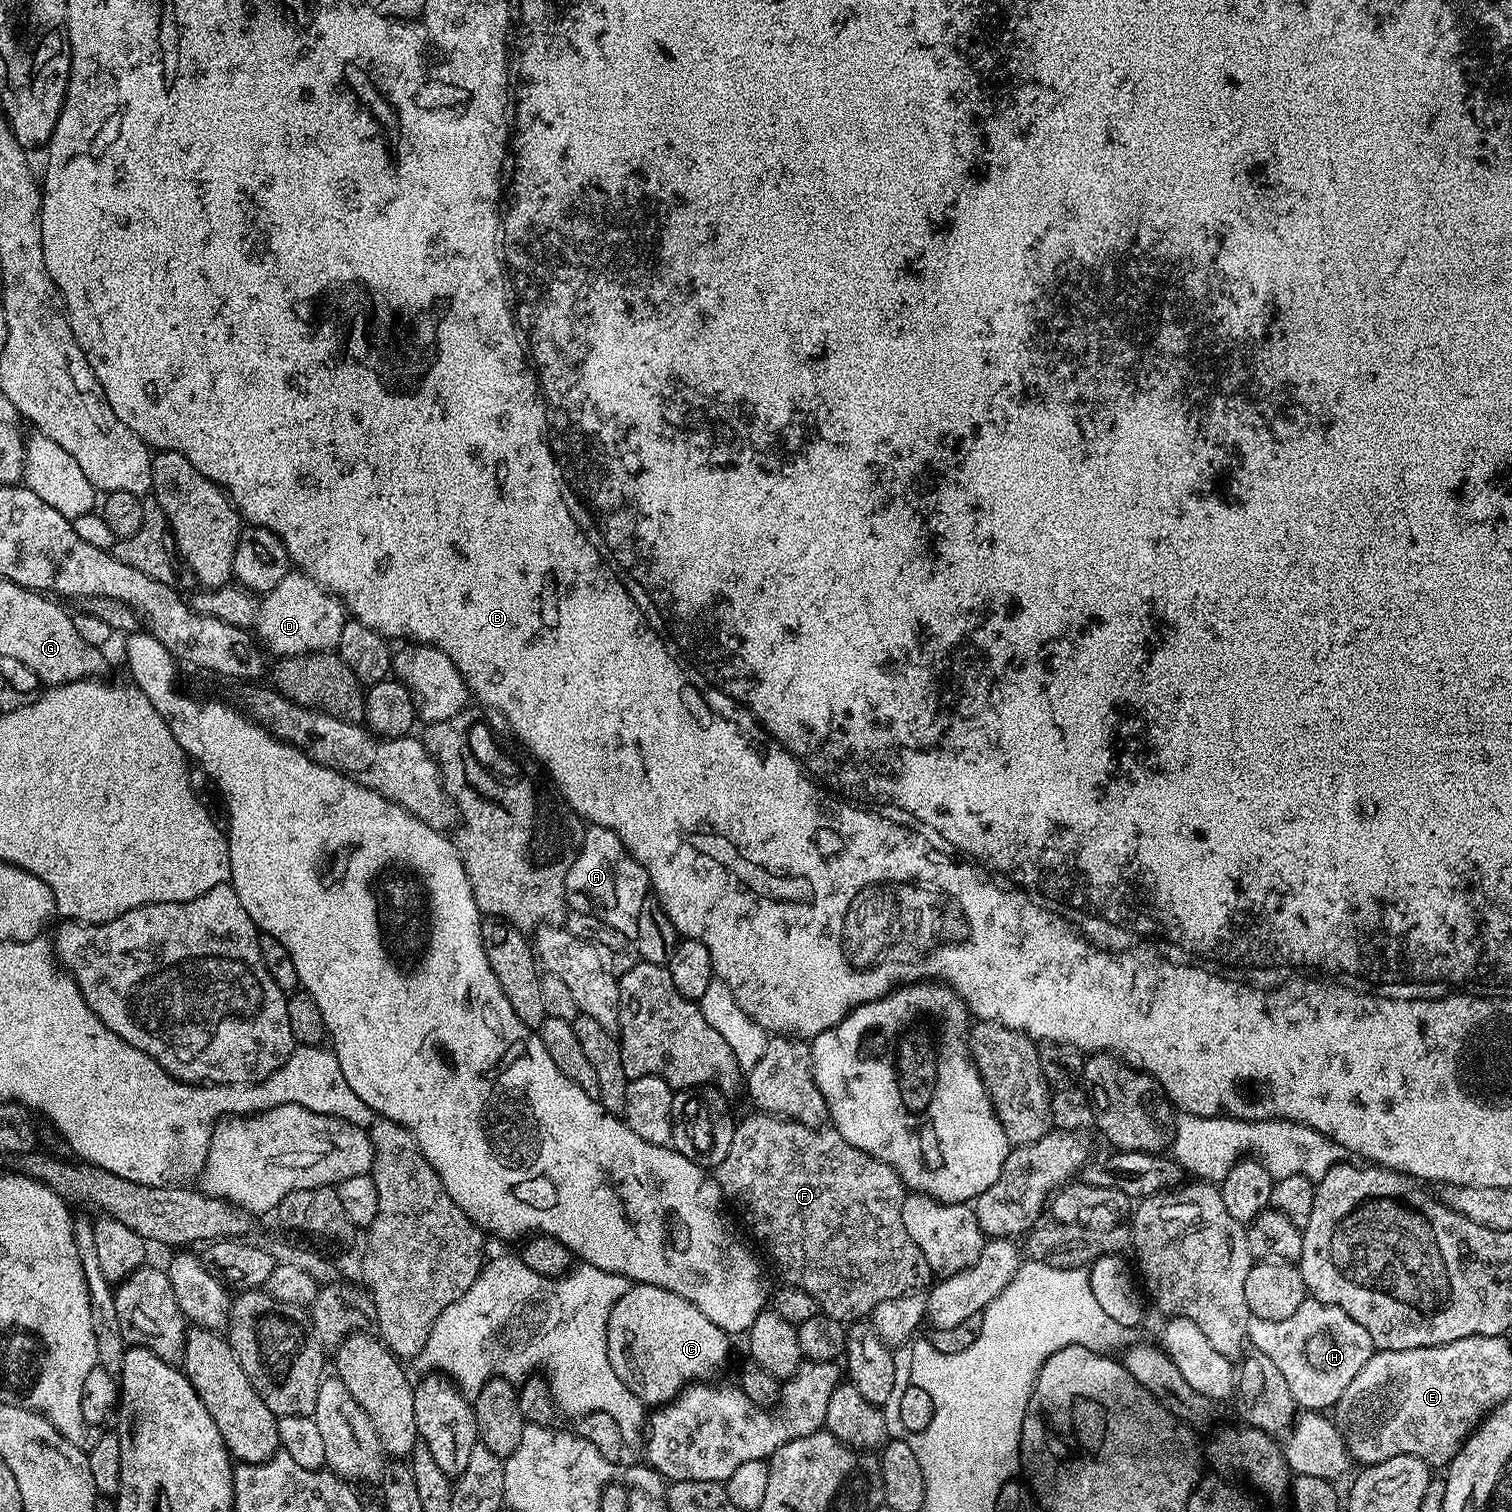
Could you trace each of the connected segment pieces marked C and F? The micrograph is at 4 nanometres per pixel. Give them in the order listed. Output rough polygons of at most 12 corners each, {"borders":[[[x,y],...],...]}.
{"borders":[[[633,1283],[608,1315],[610,1366],[645,1406],[727,1362],[729,1333]],[[737,1123],[714,1175],[784,1284],[856,1322],[933,1283],[834,1127]]]}

